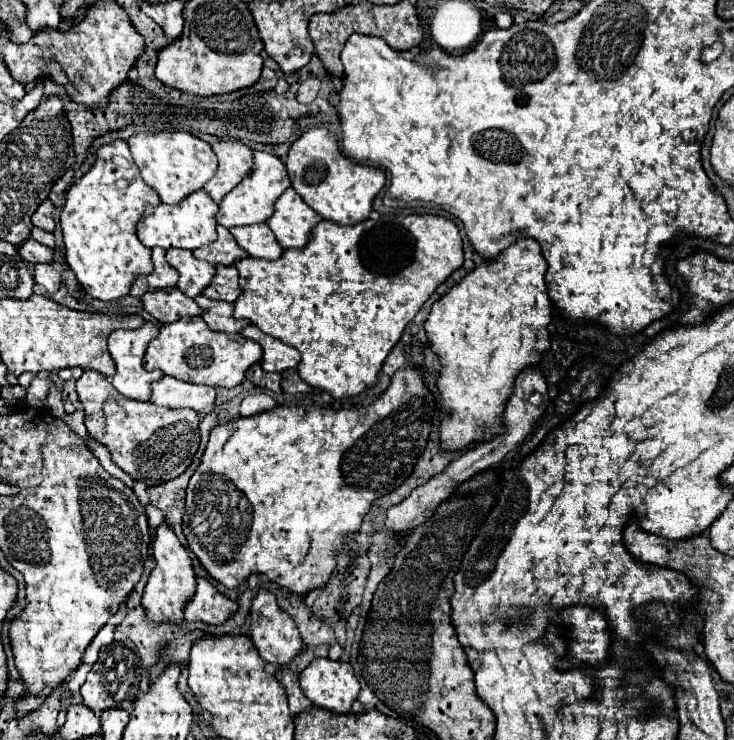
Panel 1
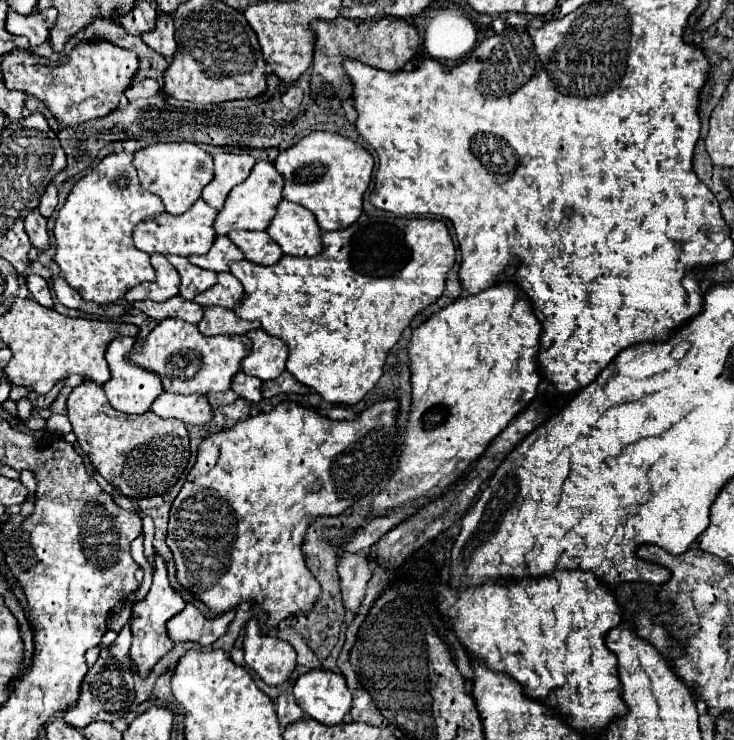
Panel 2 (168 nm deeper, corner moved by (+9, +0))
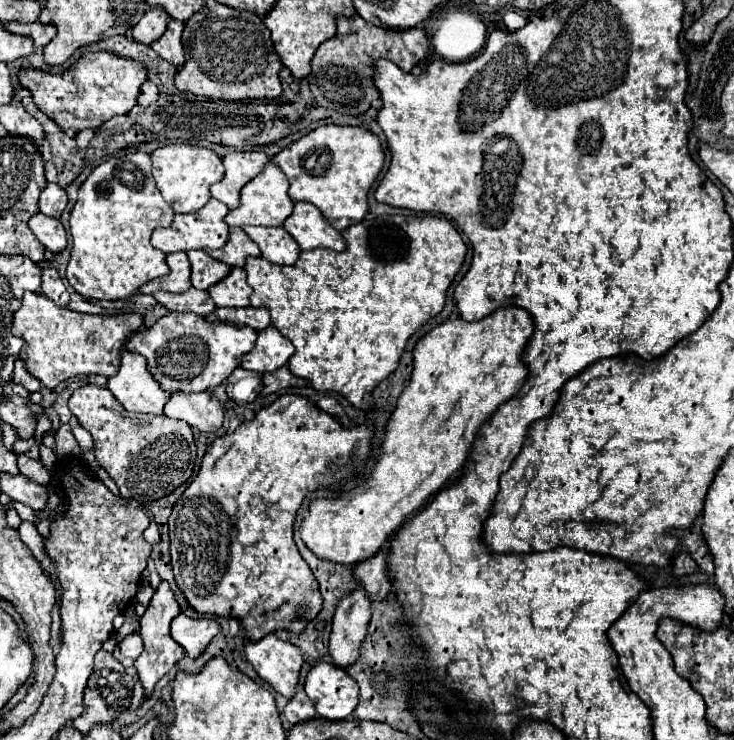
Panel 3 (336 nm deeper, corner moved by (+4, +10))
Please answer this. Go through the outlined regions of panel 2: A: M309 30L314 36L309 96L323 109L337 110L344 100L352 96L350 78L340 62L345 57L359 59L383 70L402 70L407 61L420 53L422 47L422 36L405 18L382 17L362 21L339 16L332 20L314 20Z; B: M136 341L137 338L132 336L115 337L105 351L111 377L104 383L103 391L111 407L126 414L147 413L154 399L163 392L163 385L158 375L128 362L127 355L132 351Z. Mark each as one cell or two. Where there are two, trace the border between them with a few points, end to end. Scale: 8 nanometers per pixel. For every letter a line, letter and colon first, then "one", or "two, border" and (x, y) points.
A: one
B: one

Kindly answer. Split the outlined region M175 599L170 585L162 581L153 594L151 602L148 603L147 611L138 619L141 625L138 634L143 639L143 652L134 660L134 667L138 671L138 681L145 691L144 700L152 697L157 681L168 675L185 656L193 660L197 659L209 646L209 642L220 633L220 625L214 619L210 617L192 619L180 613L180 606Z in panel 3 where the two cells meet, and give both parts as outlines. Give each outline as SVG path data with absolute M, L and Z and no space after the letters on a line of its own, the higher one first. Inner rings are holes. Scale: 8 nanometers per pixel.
M162 581L153 594L151 602L148 603L147 611L138 619L141 625L138 634L143 639L143 652L134 660L134 667L138 671L138 681L141 682L145 691L144 700L152 697L157 681L168 675L171 669L178 666L186 656L186 652L181 648L181 645L177 644L177 641L174 641L170 632L170 625L180 612L180 606L175 599L170 585Z
M179 612L170 625L170 632L174 641L177 641L186 652L186 656L195 660L203 654L209 642L220 633L219 626L210 617L192 619Z

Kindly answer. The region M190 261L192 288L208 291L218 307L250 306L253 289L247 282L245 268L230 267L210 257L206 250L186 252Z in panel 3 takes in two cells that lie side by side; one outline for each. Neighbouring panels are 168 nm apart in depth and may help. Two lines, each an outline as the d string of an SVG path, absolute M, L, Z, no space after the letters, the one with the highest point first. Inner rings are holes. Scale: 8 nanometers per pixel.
M206 250L186 252L190 261L192 288L208 291L213 285L220 283L231 272L230 266L210 257Z
M234 267L225 279L208 289L209 296L218 307L250 306L253 289L247 282L245 268Z

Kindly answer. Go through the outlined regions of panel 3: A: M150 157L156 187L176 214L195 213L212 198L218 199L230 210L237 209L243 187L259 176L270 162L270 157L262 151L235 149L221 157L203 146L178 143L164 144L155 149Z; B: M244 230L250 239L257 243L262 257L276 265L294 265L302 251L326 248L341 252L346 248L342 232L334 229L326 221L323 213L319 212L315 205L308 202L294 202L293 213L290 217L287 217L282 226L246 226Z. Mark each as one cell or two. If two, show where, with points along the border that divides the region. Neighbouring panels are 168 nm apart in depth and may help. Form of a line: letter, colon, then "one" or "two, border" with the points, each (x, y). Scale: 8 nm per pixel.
A: two, border (222, 157), (224, 175), (209, 188), (212, 197)
B: two, border (282, 225), (292, 238), (302, 250)

